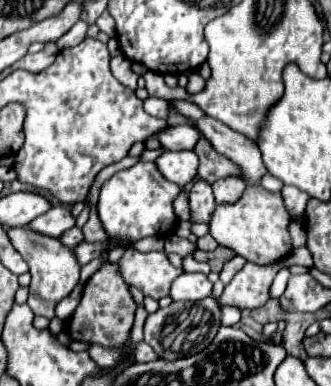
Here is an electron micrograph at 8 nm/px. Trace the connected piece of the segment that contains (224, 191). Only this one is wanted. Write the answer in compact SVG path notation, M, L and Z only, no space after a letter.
M225 177L225 179L217 179L217 183L213 183L213 195L217 203L233 203L241 197L245 189L245 183L241 183L239 177Z

